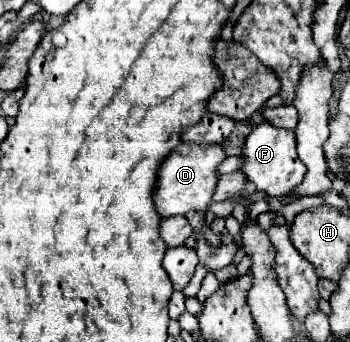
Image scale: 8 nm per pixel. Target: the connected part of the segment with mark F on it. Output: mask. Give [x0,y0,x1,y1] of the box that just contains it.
[240,123,306,197]

